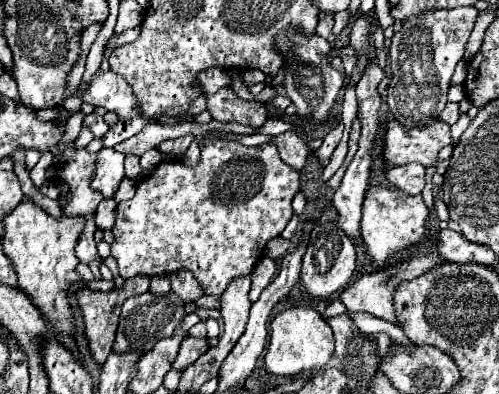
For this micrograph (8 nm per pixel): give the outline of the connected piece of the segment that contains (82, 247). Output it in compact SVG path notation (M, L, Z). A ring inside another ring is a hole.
M86 215L88 223L86 223L86 229L82 231L80 239L78 239L78 245L76 245L76 255L80 259L80 263L84 265L90 265L94 259L102 261L98 251L96 251L96 241L94 241L94 231L96 231L96 225L94 225L94 215Z

